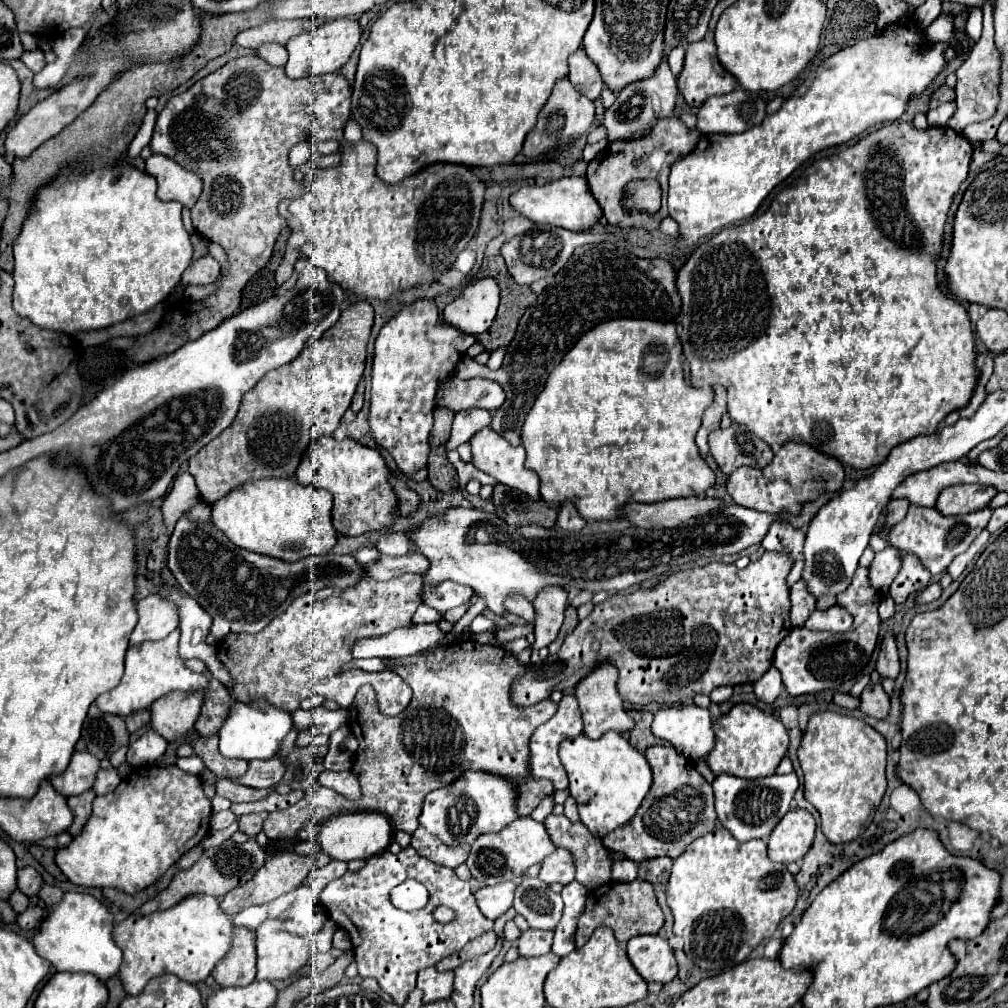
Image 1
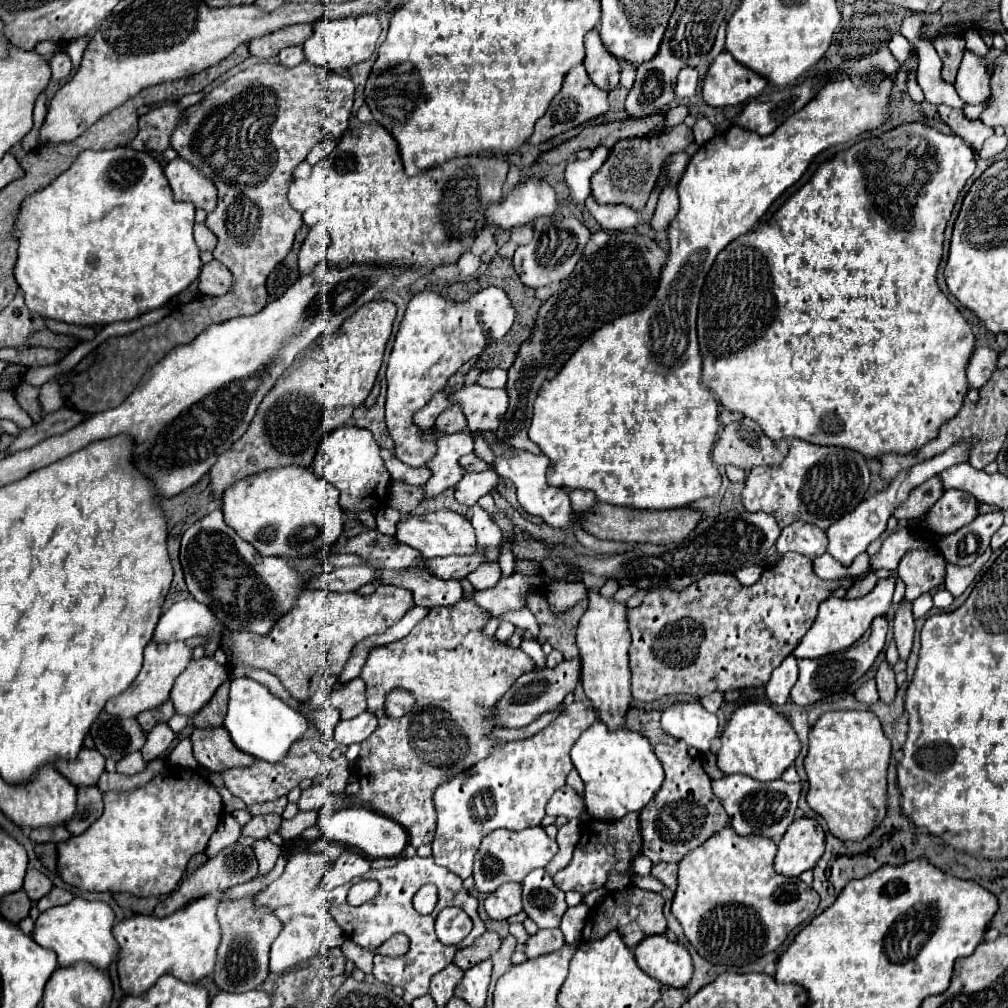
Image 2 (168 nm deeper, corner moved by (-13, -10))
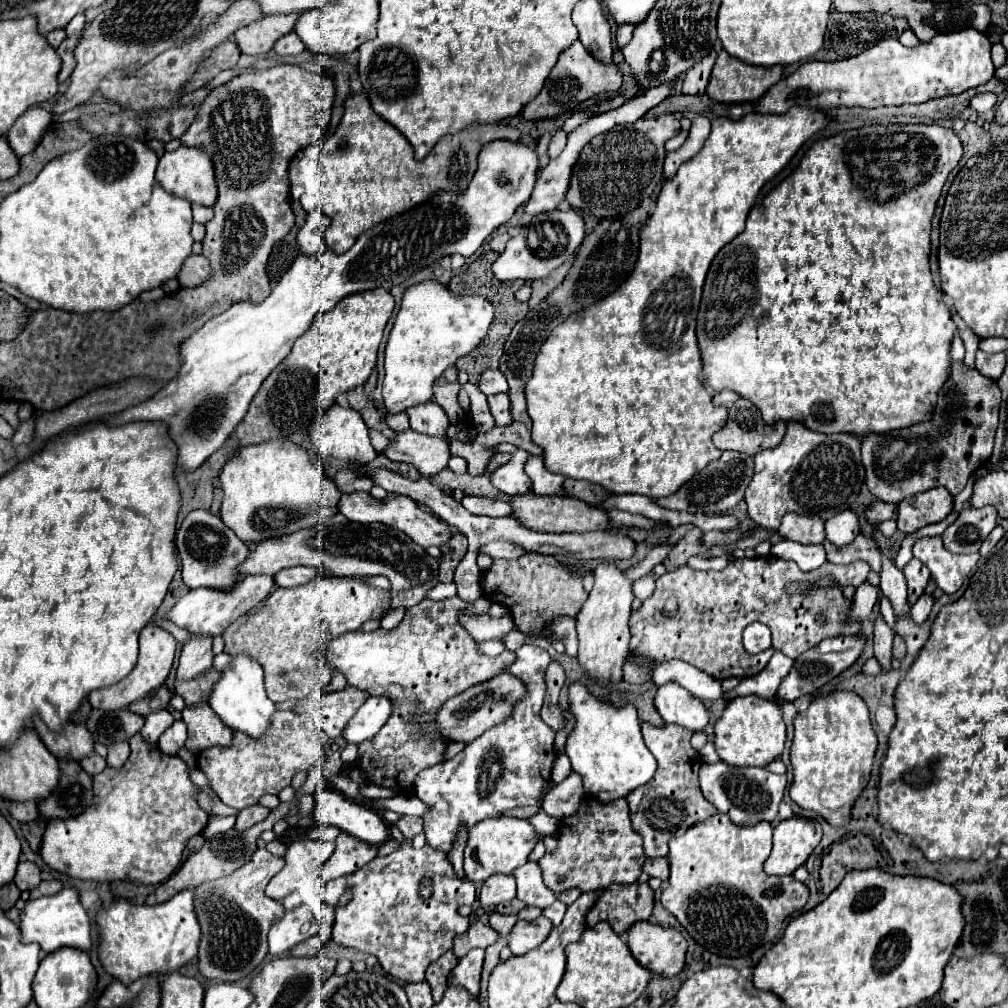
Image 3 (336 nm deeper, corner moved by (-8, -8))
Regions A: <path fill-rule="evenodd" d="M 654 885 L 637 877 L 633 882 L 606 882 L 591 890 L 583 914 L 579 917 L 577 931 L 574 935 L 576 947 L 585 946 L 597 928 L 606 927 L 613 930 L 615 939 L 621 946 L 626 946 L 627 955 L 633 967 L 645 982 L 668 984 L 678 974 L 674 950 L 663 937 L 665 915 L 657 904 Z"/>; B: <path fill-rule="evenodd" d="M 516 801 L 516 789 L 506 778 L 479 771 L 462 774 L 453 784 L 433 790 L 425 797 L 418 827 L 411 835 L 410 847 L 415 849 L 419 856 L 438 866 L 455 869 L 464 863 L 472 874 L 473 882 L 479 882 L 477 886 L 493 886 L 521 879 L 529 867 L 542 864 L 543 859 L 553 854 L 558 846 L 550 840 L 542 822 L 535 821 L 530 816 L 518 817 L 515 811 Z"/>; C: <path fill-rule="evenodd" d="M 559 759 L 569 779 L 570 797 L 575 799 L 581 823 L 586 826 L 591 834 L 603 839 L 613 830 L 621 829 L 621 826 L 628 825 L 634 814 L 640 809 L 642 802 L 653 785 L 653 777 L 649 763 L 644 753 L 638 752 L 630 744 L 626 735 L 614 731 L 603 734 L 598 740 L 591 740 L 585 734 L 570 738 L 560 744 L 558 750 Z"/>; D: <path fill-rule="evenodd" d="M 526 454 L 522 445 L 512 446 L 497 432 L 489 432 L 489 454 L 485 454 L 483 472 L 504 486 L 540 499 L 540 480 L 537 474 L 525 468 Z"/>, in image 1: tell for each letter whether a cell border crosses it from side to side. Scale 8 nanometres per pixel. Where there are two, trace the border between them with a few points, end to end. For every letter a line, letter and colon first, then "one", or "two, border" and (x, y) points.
A: two, border (660, 933), (637, 935), (626, 945)
B: two, border (518, 817), (498, 831), (483, 833), (471, 845), (468, 858), (463, 862)
C: one
D: one

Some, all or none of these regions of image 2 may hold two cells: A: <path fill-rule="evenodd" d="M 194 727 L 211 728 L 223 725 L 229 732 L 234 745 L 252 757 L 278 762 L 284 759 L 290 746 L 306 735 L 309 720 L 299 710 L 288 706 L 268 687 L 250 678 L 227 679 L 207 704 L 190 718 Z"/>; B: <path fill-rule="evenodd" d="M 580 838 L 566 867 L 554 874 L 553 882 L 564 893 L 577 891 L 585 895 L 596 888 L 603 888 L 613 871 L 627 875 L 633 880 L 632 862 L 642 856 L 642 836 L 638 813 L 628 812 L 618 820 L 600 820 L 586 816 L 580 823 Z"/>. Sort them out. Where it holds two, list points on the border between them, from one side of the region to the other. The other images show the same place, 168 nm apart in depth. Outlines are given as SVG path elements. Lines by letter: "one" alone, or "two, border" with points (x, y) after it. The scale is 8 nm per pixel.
A: two, border (231, 679), (228, 687), (223, 724)
B: one

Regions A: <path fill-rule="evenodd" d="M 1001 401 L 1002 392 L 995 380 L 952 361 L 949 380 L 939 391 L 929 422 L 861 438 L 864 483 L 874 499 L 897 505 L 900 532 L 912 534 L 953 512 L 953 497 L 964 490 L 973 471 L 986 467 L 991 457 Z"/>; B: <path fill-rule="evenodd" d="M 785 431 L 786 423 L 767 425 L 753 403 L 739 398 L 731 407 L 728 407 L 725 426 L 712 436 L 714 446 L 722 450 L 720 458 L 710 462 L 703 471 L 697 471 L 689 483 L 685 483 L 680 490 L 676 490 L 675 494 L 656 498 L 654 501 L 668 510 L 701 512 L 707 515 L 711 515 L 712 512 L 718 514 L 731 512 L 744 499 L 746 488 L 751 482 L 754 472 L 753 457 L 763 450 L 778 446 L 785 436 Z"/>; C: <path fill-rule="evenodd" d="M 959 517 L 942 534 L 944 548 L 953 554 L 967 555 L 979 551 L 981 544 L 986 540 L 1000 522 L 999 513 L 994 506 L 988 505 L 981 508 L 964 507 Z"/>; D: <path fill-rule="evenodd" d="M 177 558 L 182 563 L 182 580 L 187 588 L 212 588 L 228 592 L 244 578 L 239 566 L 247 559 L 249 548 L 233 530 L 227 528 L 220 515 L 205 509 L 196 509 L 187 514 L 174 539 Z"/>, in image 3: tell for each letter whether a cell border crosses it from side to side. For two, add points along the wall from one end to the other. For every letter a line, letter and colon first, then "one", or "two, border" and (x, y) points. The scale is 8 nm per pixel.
A: two, border (953, 496), (944, 487), (938, 485), (927, 491), (905, 497), (897, 505)
B: two, border (722, 451), (732, 450), (752, 457)
C: one
D: one

